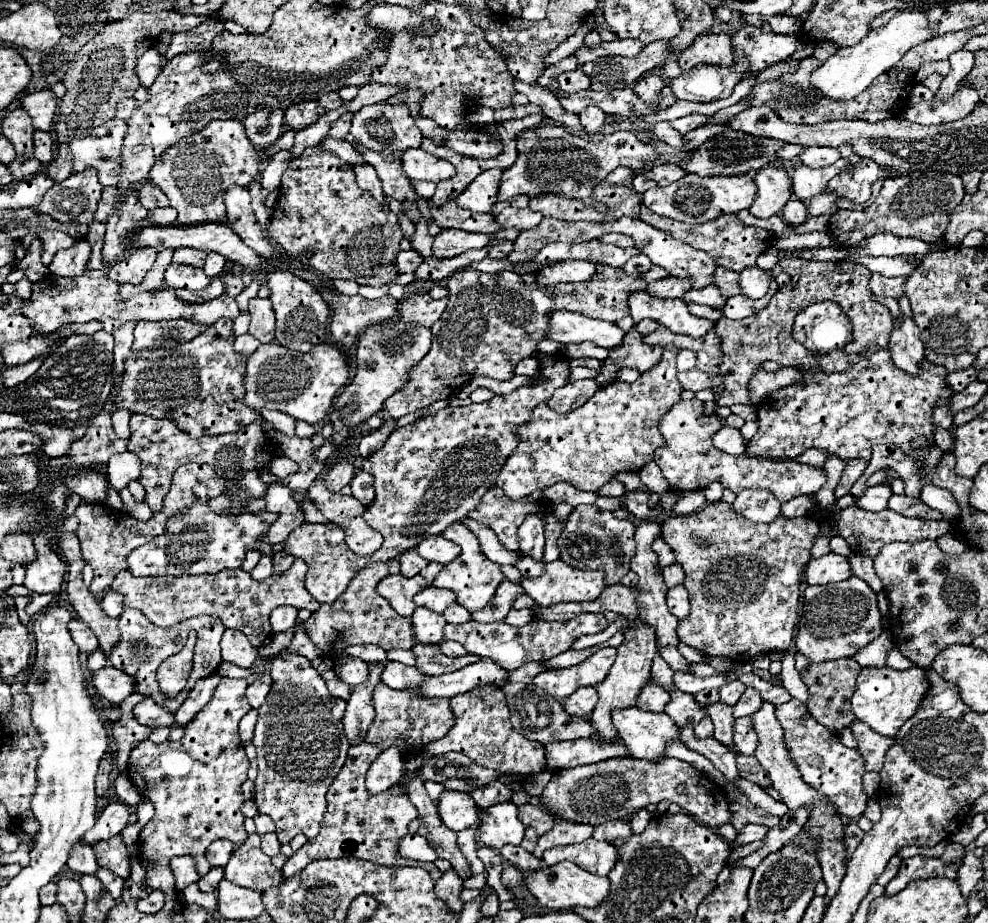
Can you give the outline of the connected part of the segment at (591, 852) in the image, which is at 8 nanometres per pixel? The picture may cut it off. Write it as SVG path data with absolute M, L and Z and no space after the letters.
M589 838L581 844L557 846L557 848L543 852L543 862L547 866L553 866L563 860L571 860L577 866L581 866L583 870L589 870L597 876L607 876L613 870L613 866L617 864L619 852L617 852L617 846L613 846L609 842L599 842L595 838Z

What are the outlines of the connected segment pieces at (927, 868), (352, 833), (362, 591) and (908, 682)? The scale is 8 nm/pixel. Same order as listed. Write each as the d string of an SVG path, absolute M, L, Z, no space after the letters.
M913 856L903 860L899 874L887 884L885 888L885 896L893 896L899 890L903 890L909 882L913 880L929 880L929 878L957 878L957 868L959 864L943 864L939 858L925 858L925 856Z
M361 742L357 746L349 748L349 756L345 760L345 766L333 780L327 792L327 812L321 824L321 832L309 840L305 846L301 846L283 866L283 876L289 878L303 870L307 864L319 858L341 858L341 856L355 856L369 862L375 862L379 866L421 866L427 868L433 876L433 880L439 880L443 872L435 866L435 862L419 862L419 860L407 860L399 854L399 842L407 836L409 822L417 816L417 808L413 802L409 802L407 794L401 790L399 784L393 784L389 790L369 796L365 786L365 774L373 760L383 752L381 746Z
M373 562L369 564L365 570L361 570L361 574L357 574L357 578L353 578L345 590L345 594L341 594L341 598L337 598L331 604L321 604L319 610L315 610L311 614L311 618L307 622L303 622L305 630L309 632L311 642L323 652L323 658L331 658L333 660L333 668L341 666L341 660L347 660L351 656L345 654L345 648L353 646L353 644L377 644L383 650L411 650L415 644L413 638L413 624L411 618L405 618L401 614L397 614L389 602L385 598L381 598L375 592L375 584L385 578L385 574L389 574L389 568L385 562Z
M913 666L909 670L893 670L893 668L863 668L857 676L857 686L851 698L851 712L865 722L871 730L881 736L895 736L899 728L911 718L921 704L927 692L925 670Z

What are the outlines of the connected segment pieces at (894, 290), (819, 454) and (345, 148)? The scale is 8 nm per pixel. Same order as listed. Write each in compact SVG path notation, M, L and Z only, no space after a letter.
M873 276L869 286L873 290L875 296L887 296L887 298L895 298L899 300L901 296L905 296L903 292L903 282L905 278L883 278L883 276Z
M809 448L809 450L805 450L801 456L797 456L795 460L797 460L797 462L803 462L803 464L809 464L809 466L823 466L825 458L827 458L825 450Z
M327 136L327 138L323 138L321 148L323 148L323 150L333 152L337 158L345 160L349 166L365 164L363 156L361 156L361 154L355 150L355 146L353 146L351 142L347 142L347 140L335 140L335 138L329 138L329 136Z

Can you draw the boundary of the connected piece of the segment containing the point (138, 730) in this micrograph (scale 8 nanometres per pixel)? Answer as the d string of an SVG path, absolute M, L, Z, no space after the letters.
M131 694L125 702L121 702L121 710L123 710L123 718L115 722L113 726L113 764L119 772L125 772L127 768L127 758L131 752L131 744L137 740L145 740L151 734L151 728L135 722L135 718L131 716L131 710L137 702L141 702L145 696L141 694Z

